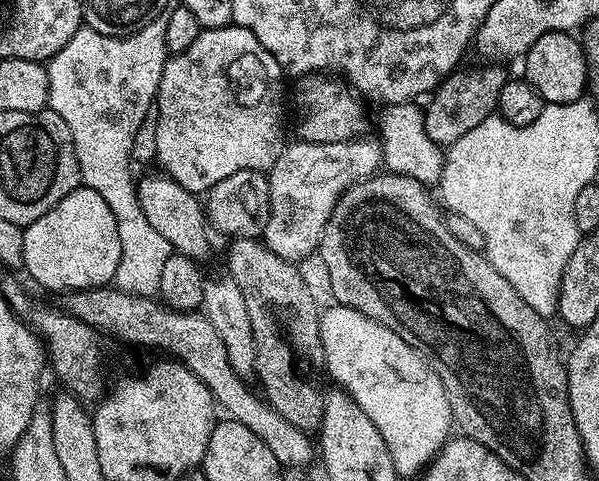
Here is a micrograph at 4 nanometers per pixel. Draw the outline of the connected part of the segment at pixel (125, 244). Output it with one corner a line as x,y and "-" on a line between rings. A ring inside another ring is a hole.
165,16
151,20
151,24
124,38
112,38
82,25
47,63
48,109
63,116
67,128
71,128
81,185
107,200
107,208
115,216
115,228
119,228
121,255
116,289
144,298
157,294
159,276
163,276
163,264
167,264
171,247
143,216
143,208
139,208
129,161
133,158
133,137
140,132
145,117
150,117
157,101
159,80
167,61
166,32

